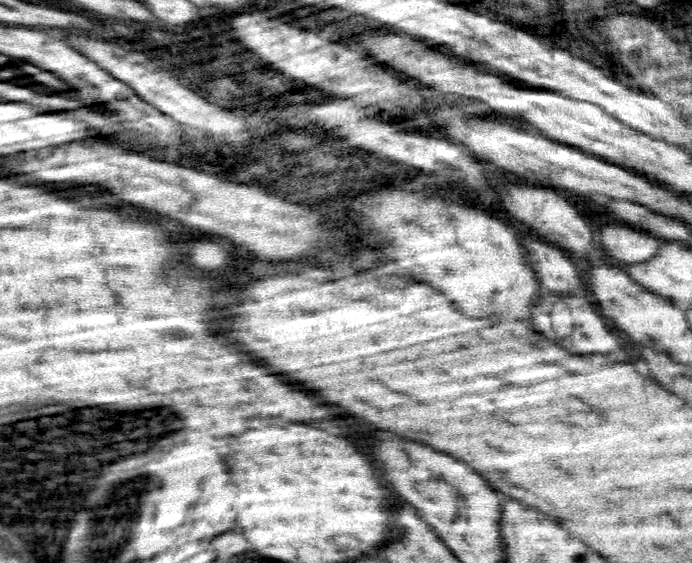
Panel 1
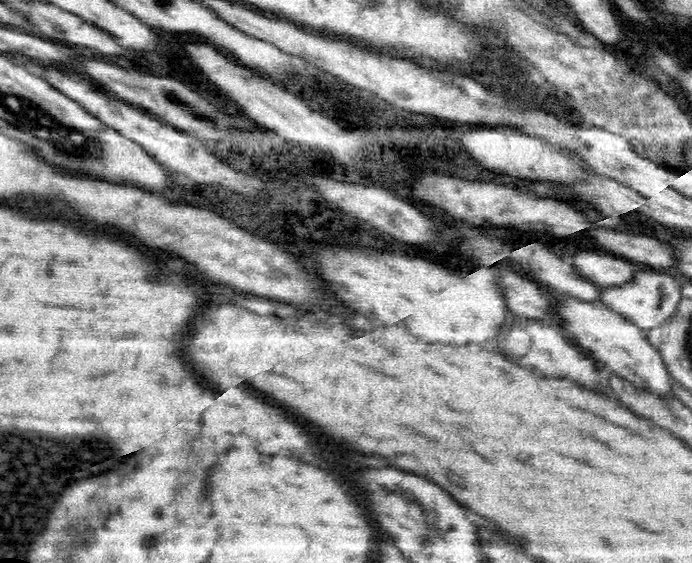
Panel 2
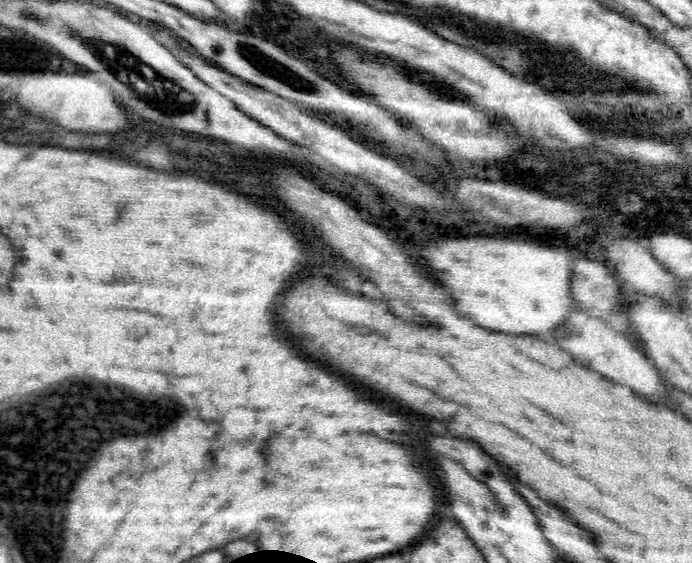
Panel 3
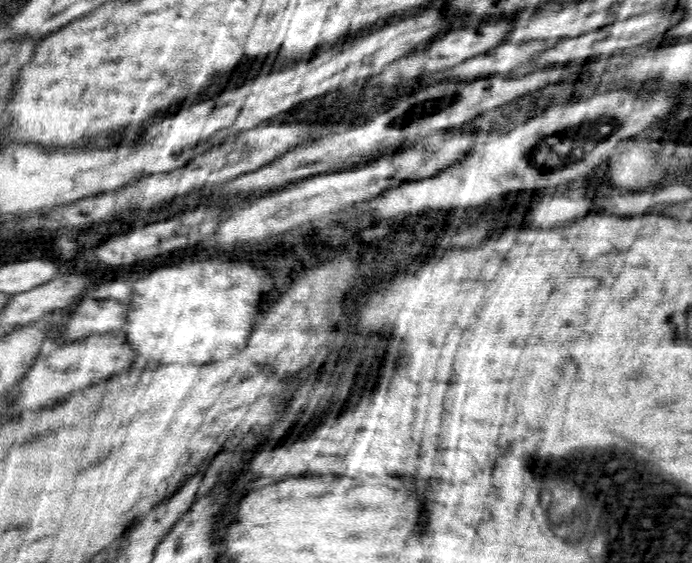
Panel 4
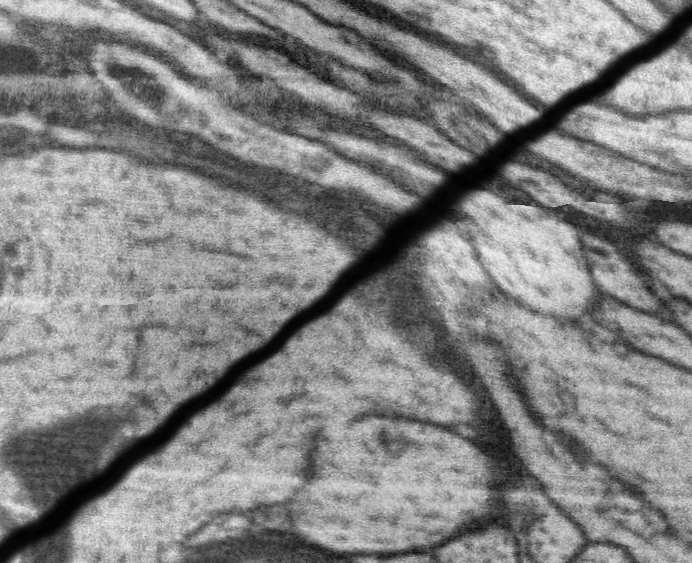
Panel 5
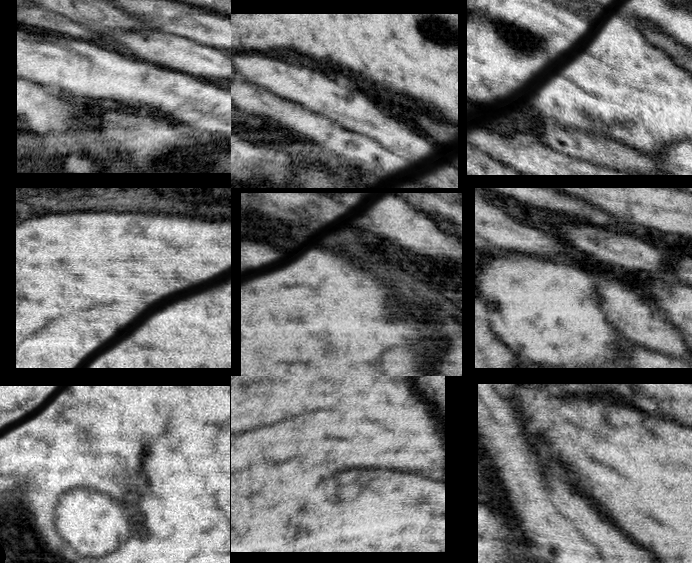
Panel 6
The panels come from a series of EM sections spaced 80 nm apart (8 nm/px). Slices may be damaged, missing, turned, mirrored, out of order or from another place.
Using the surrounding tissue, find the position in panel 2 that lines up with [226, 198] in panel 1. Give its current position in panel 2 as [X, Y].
[176, 216]

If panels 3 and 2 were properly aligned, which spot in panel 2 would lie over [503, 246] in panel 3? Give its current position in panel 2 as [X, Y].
[423, 273]

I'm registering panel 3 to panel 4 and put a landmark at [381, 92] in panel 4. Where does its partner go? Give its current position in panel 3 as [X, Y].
[327, 59]

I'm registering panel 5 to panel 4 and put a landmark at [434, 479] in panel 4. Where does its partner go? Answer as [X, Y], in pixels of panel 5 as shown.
[279, 397]

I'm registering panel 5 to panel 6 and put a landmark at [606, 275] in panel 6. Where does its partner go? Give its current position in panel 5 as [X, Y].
[606, 243]

